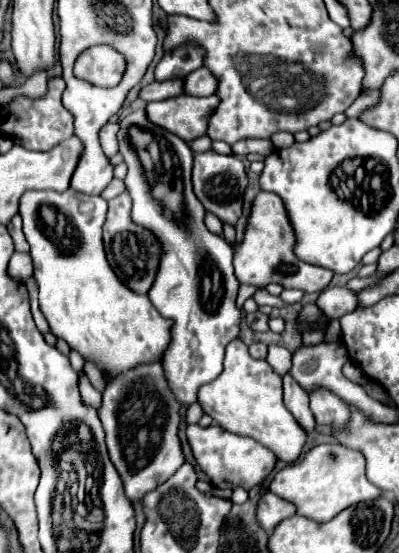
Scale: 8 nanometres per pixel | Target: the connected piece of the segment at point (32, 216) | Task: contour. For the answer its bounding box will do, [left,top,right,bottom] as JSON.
[20,189,172,375]

